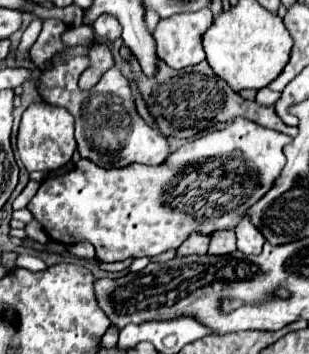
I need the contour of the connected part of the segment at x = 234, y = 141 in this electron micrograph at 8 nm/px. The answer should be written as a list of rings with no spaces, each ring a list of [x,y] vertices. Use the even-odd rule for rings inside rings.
[[[238,117],[228,127],[212,131],[202,139],[180,147],[156,167],[134,163],[126,167],[104,169],[90,159],[80,159],[72,171],[44,179],[38,193],[30,199],[28,209],[36,221],[40,221],[52,241],[62,241],[64,245],[90,241],[96,247],[98,261],[108,263],[128,257],[154,257],[168,249],[180,247],[180,243],[192,233],[210,235],[218,229],[234,229],[244,219],[246,211],[272,189],[286,163],[282,147],[290,141],[292,137],[284,133],[264,129],[252,121],[246,121],[244,117]]]

